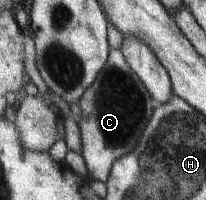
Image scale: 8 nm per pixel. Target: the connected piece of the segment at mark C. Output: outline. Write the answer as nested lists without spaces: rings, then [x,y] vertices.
[[[110,47],[108,63],[76,106],[82,131],[82,153],[89,179],[107,183],[113,165],[138,147],[145,129],[155,113],[156,100],[137,73],[128,65],[121,48]]]

